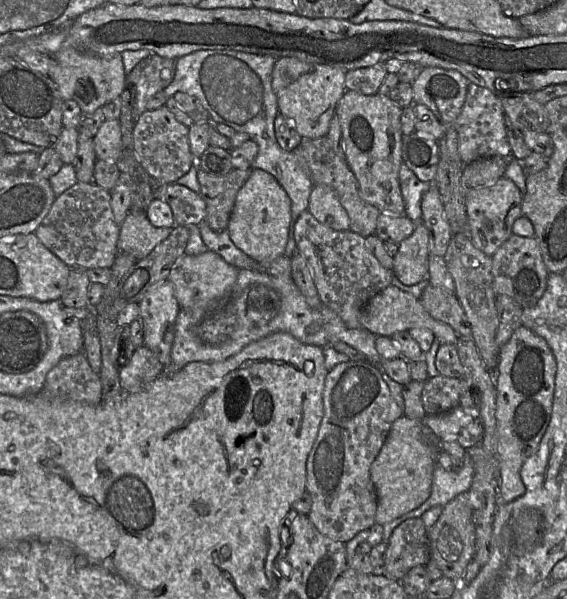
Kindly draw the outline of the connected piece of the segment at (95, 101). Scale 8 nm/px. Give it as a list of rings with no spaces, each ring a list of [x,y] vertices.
[[[63,47],[54,54],[54,58],[57,65],[52,80],[56,83],[63,101],[77,102],[84,116],[120,97],[125,88],[126,73],[121,54],[105,58],[73,47]]]

